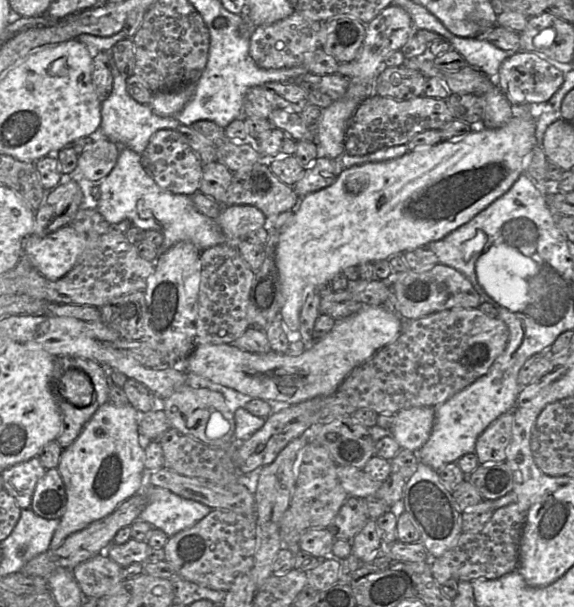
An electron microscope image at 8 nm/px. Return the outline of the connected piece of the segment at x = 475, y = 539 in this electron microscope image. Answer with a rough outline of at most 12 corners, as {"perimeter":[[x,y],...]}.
{"perimeter":[[517,502],[462,532],[431,564],[447,580],[496,579],[519,565],[527,511]]}

